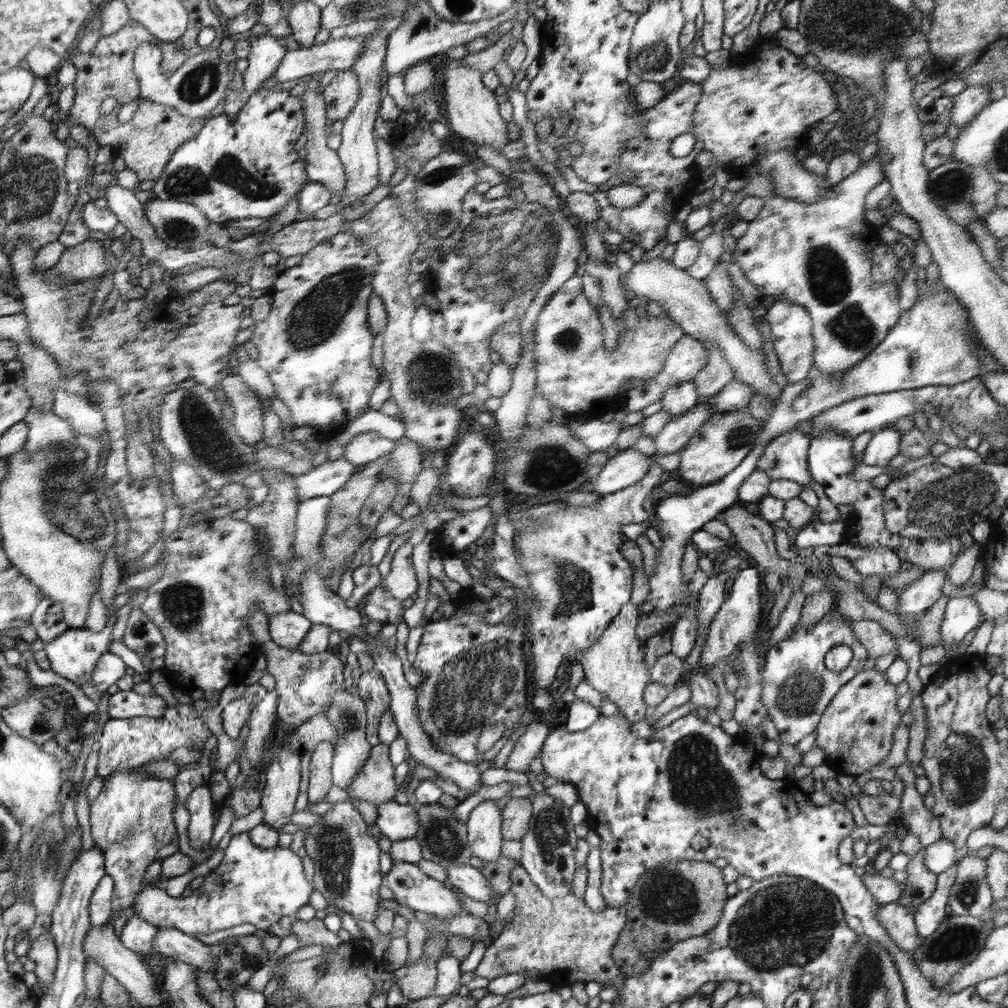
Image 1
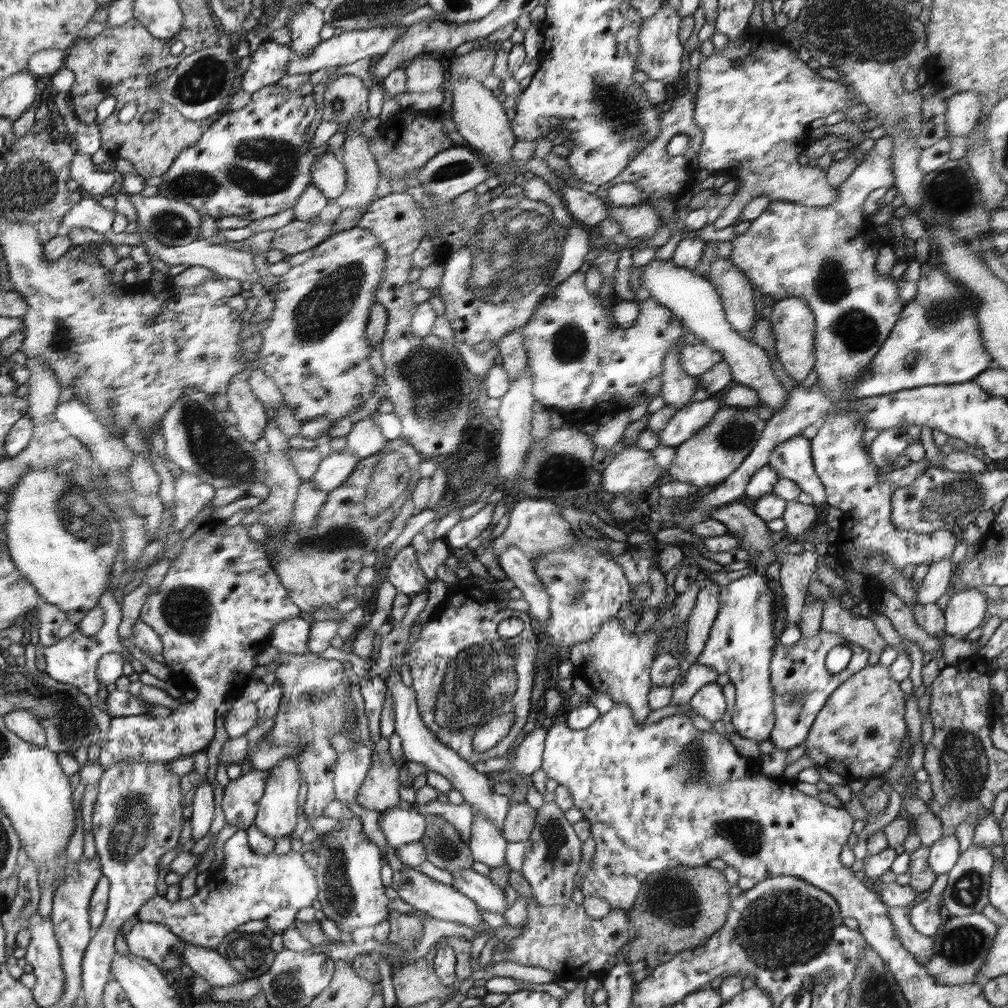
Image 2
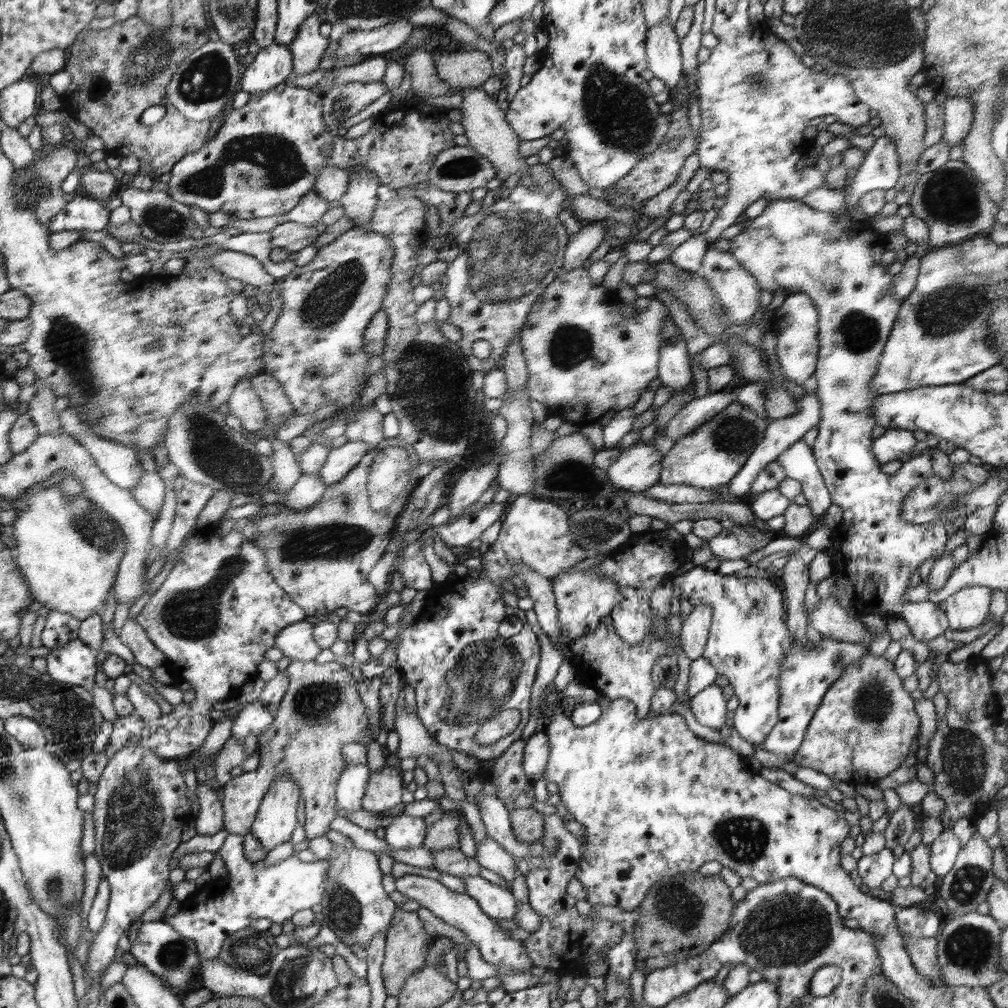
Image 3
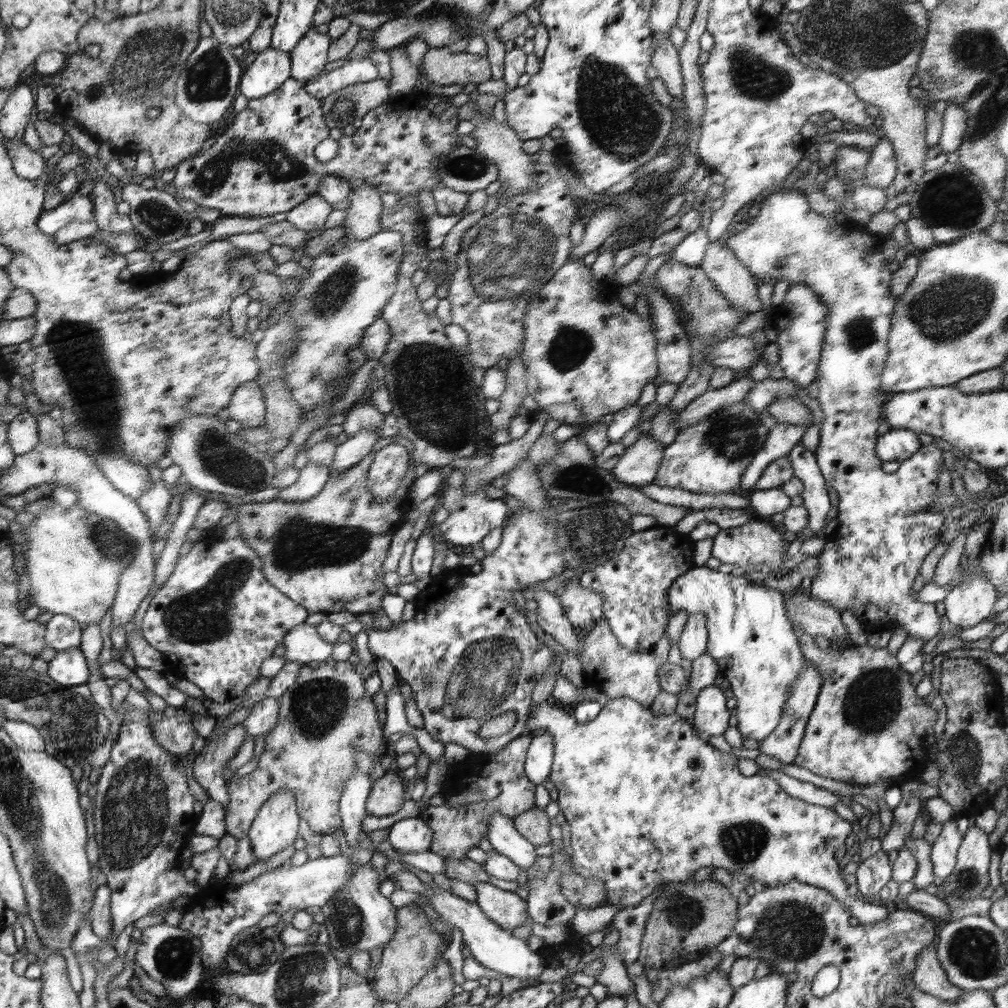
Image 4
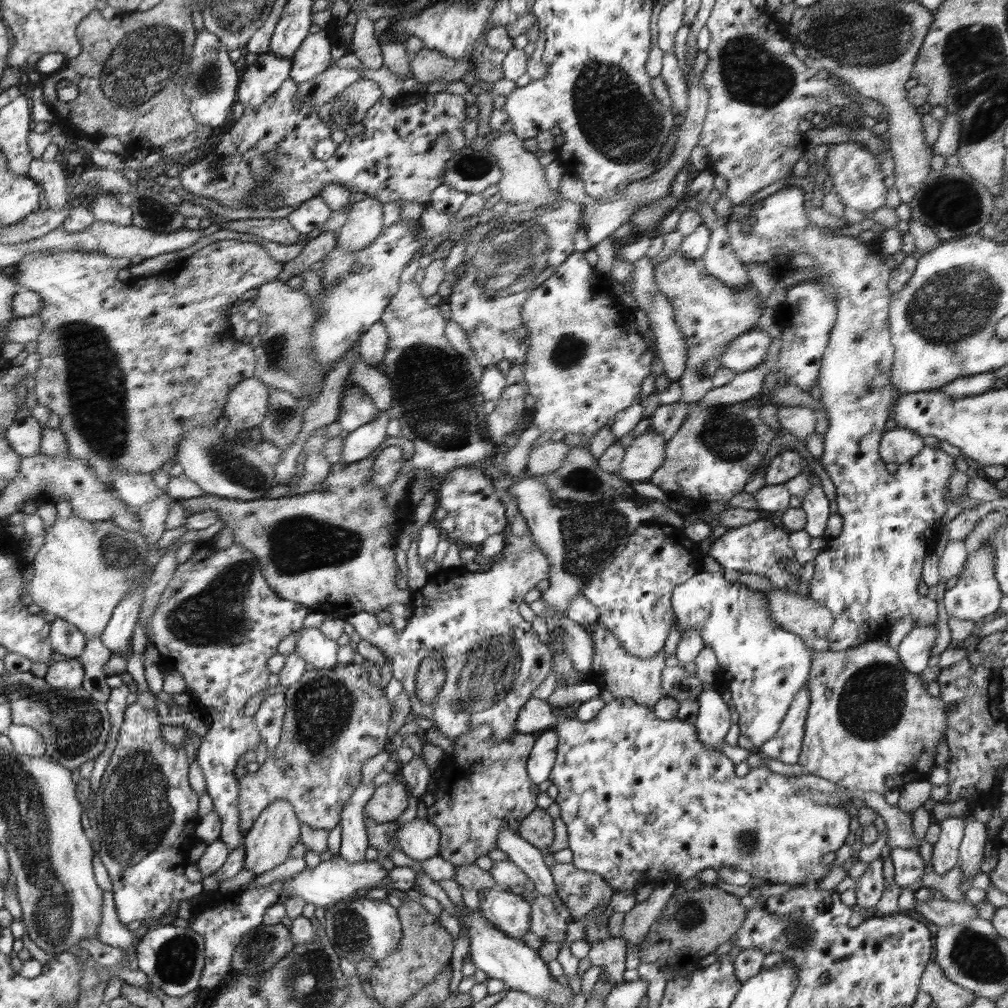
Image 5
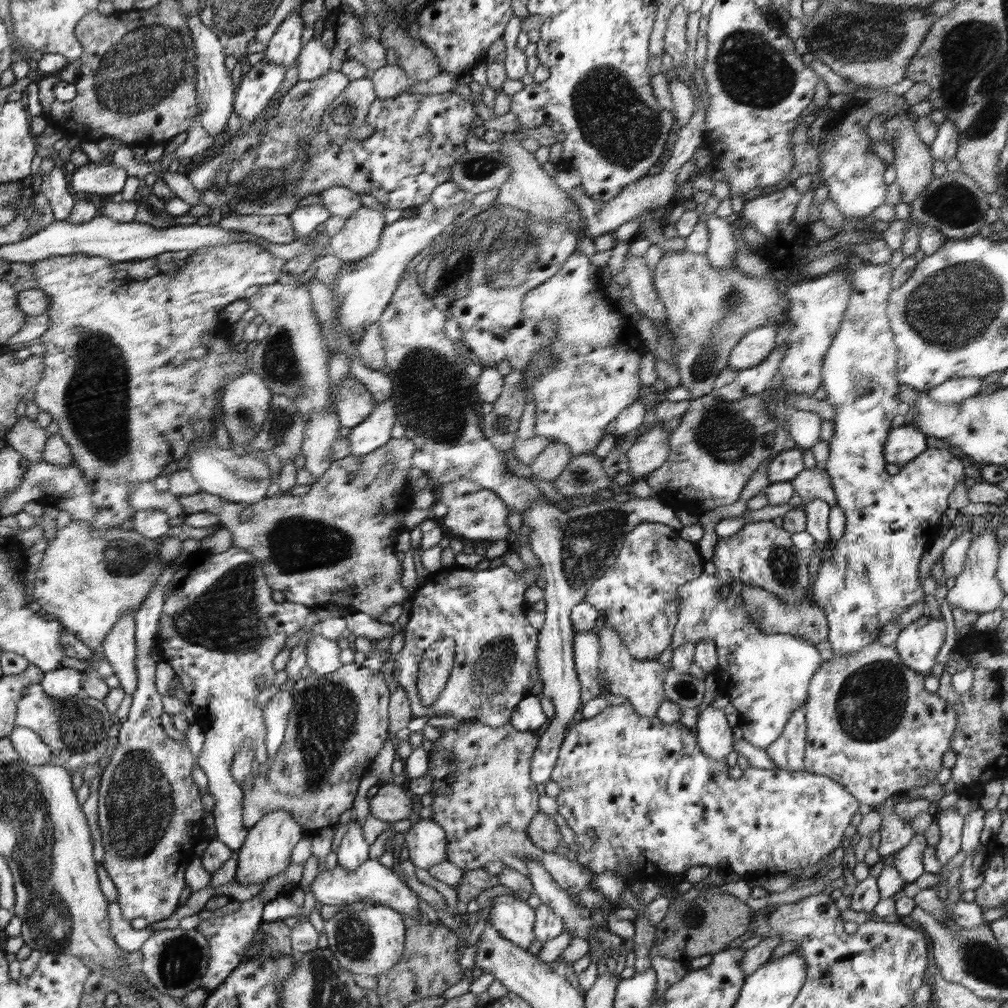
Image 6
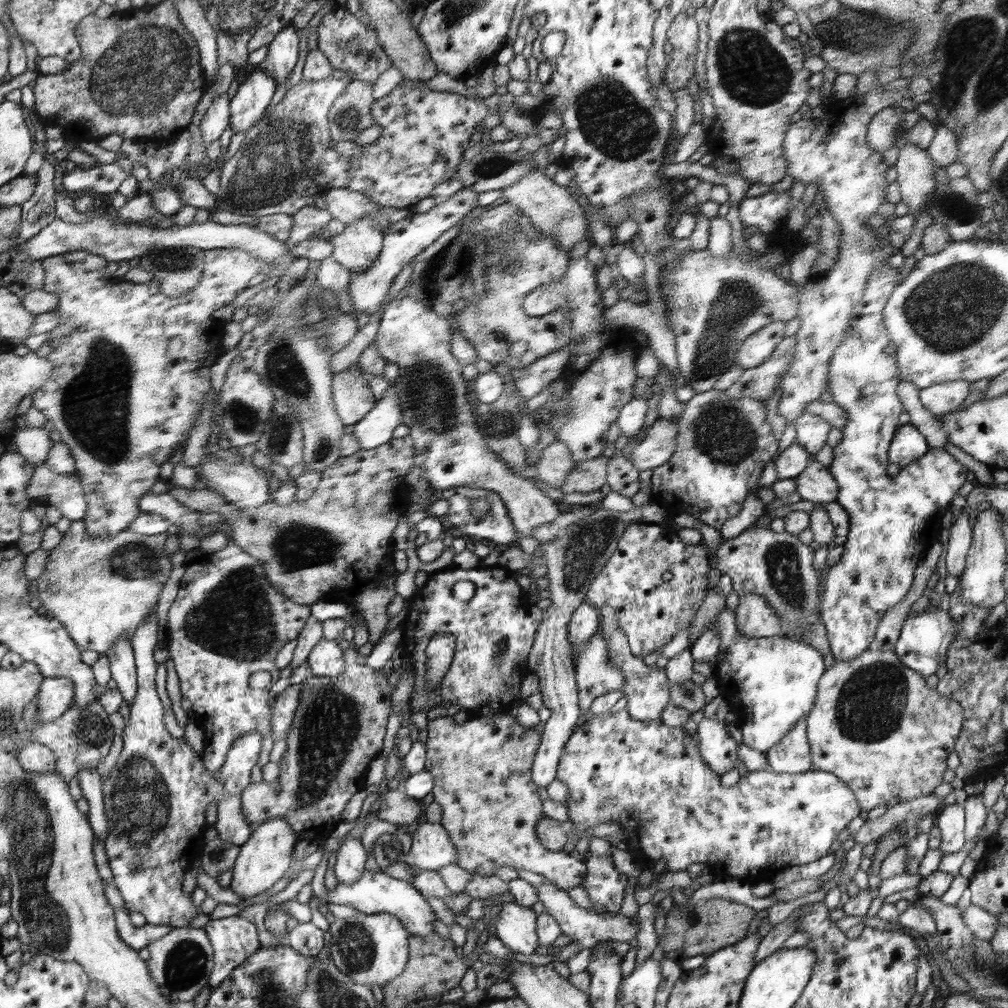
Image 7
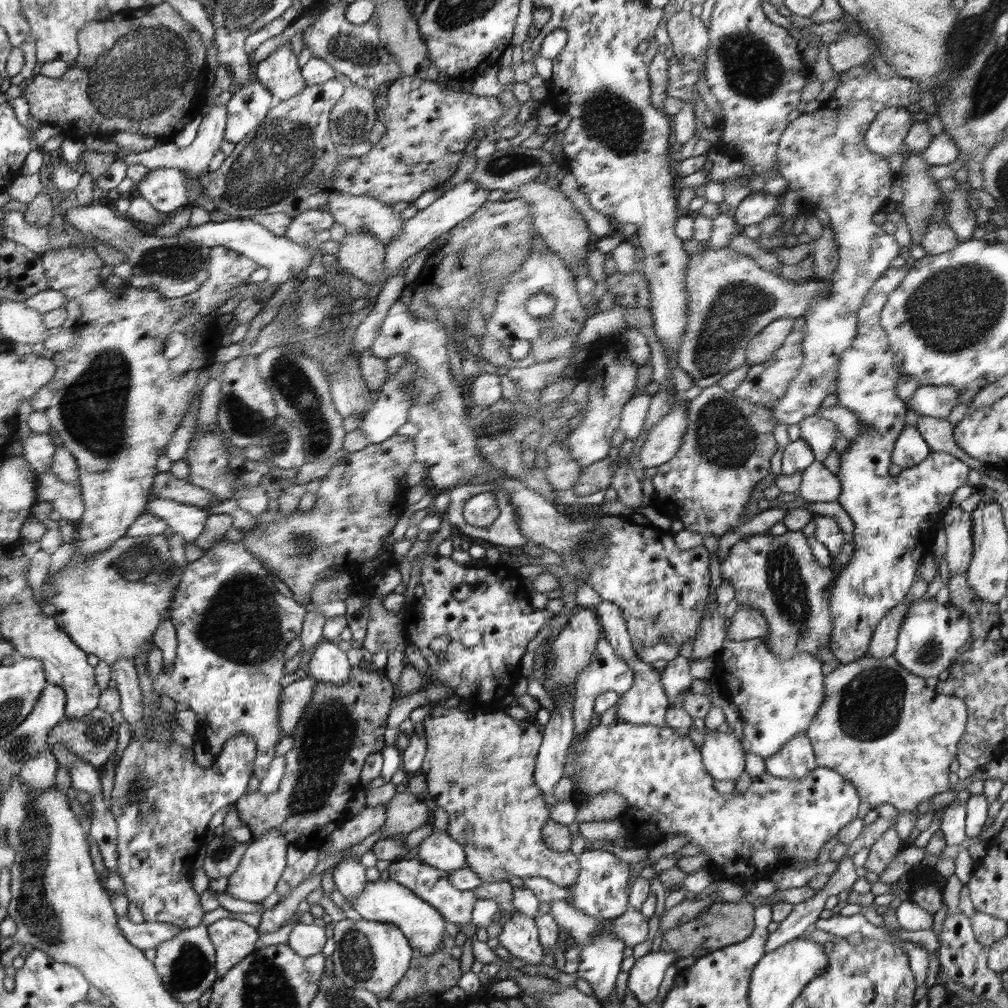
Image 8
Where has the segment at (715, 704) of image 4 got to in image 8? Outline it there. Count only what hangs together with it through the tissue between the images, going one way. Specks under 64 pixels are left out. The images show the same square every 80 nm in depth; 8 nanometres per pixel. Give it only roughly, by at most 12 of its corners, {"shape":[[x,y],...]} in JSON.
{"shape":[[731,731],[705,732],[700,749],[708,774],[738,782],[745,750]]}

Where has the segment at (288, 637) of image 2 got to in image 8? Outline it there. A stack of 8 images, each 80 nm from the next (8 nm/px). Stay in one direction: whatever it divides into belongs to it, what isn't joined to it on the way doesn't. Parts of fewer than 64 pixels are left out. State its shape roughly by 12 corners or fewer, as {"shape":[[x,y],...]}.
{"shape":[[326,640],[308,666],[315,680],[351,678],[346,652]]}

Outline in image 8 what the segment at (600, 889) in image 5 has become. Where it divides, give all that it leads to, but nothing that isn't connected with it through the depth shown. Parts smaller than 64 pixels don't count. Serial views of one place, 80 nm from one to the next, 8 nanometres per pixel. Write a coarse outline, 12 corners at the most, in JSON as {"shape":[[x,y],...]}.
{"shape":[[431,706],[421,766],[483,882],[572,886],[539,726]]}

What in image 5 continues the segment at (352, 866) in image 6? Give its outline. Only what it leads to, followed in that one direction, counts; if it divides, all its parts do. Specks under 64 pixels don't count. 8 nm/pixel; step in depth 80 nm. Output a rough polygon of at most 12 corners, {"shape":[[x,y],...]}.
{"shape":[[359,784],[342,811],[342,846],[348,862],[364,861],[371,847],[363,810],[375,790]]}

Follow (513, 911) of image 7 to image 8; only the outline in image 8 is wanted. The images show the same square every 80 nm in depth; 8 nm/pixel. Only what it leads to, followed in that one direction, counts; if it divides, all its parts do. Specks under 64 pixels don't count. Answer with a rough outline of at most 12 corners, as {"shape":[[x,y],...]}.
{"shape":[[514,910],[499,943],[526,965],[540,966],[546,949],[536,920]]}

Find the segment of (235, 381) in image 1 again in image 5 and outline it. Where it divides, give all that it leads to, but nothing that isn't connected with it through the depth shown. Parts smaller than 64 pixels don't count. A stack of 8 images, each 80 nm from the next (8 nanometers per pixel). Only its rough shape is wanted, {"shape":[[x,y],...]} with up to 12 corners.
{"shape":[[257,376],[229,394],[230,432],[257,429],[269,413],[269,386]]}

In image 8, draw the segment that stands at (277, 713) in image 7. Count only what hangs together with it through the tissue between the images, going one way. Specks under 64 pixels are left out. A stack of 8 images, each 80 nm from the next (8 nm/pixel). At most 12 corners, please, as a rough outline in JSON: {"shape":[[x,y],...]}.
{"shape":[[308,675],[286,686],[279,724],[293,736],[315,691]]}

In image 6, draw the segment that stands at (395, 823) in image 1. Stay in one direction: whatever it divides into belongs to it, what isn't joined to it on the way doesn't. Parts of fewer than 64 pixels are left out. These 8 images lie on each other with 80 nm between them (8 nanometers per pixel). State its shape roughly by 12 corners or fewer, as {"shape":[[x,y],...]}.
{"shape":[[419,819],[396,845],[416,868],[446,861],[446,832]]}

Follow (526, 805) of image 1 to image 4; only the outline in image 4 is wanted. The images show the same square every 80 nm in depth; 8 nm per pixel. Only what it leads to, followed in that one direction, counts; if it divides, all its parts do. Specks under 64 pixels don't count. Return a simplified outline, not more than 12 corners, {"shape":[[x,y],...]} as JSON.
{"shape":[[536,806],[513,819],[534,848],[550,843],[551,823]]}

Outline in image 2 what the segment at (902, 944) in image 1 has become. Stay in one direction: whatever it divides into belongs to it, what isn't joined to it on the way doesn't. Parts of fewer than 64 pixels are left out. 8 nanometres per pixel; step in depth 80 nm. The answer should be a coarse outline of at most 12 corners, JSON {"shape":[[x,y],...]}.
{"shape":[[910,907],[888,908],[900,942],[926,965],[938,939],[916,932]]}

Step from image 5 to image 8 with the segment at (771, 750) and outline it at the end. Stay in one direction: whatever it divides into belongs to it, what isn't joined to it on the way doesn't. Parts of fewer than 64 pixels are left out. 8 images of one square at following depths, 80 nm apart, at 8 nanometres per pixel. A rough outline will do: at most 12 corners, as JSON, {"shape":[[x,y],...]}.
{"shape":[[797,734],[765,759],[765,772],[804,778],[817,766],[811,740]]}

